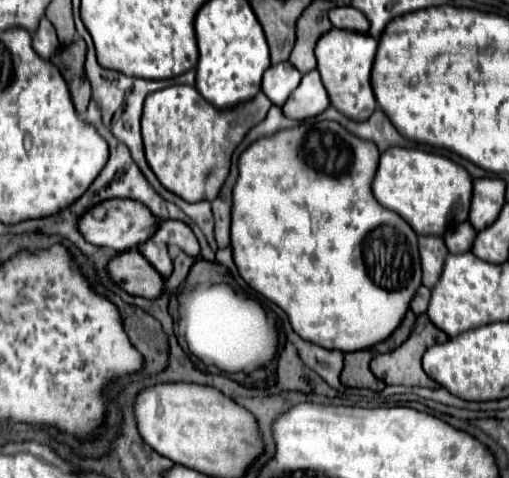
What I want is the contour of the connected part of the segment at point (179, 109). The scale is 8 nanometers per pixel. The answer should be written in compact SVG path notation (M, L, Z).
M175 85L147 95L141 133L149 167L165 189L181 195L185 201L213 201L231 169L231 155L247 131L261 123L273 103L259 93L255 99L233 109L217 109L201 99L189 85Z

